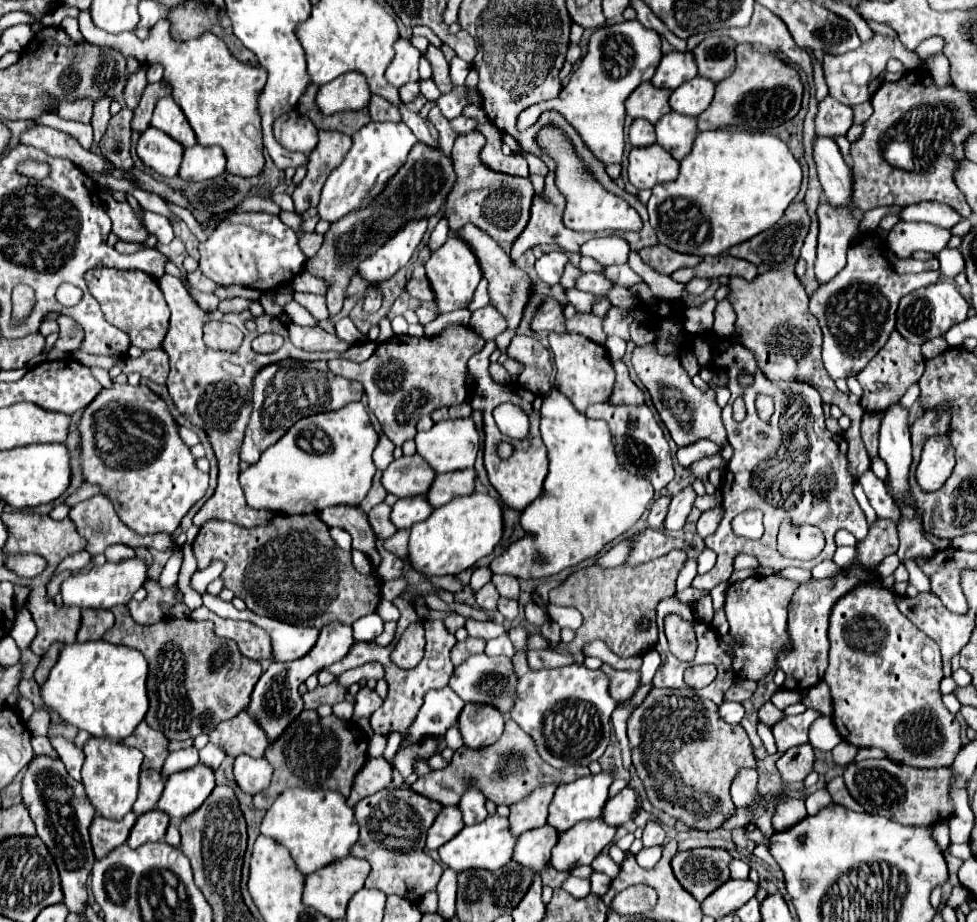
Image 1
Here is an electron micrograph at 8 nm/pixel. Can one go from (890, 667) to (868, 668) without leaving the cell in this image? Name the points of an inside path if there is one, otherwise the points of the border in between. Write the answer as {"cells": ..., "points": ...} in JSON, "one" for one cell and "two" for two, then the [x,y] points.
{"cells":"one","points":[[879,673]]}

